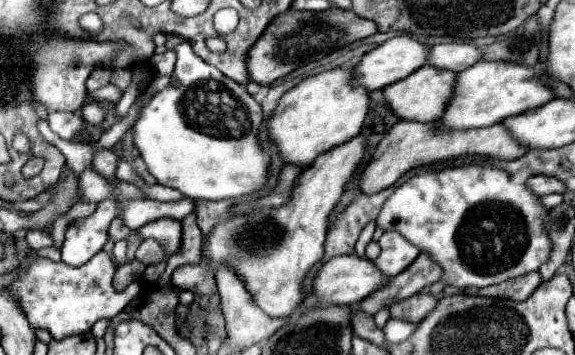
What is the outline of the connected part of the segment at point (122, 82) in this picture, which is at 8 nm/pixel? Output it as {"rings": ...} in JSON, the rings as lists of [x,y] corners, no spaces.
{"rings":[[[113,69],[111,77],[109,77],[109,83],[115,85],[121,93],[125,93],[125,89],[131,83],[131,69]]]}

